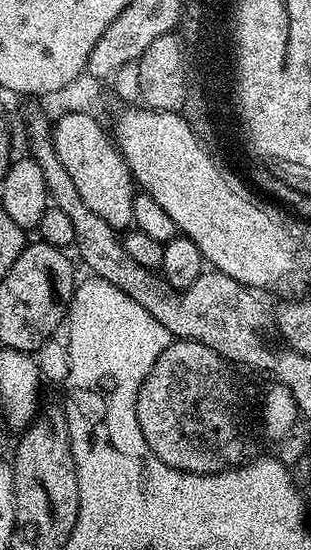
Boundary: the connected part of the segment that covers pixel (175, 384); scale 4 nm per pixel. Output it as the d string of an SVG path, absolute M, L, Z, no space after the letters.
M173 339L159 353L137 394L139 429L143 429L143 441L151 445L151 453L159 461L192 475L214 475L246 462L245 439L237 424L237 383L229 370L230 364L215 349L207 349L194 339Z

